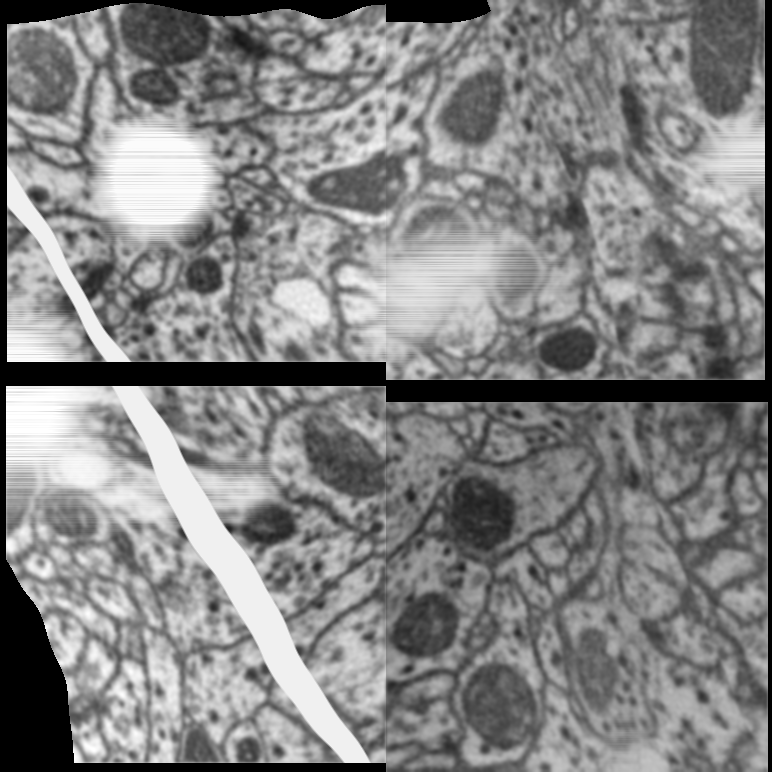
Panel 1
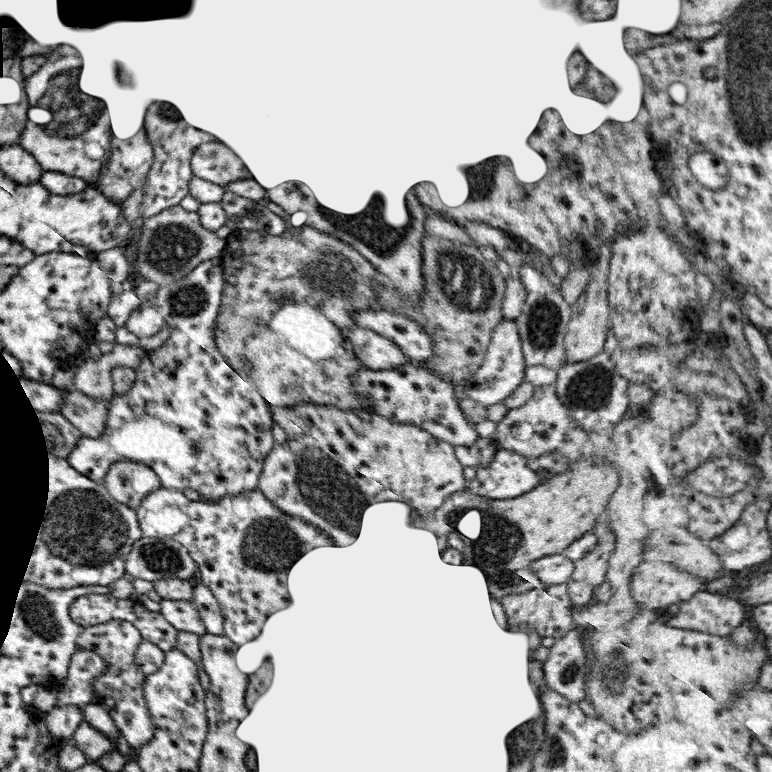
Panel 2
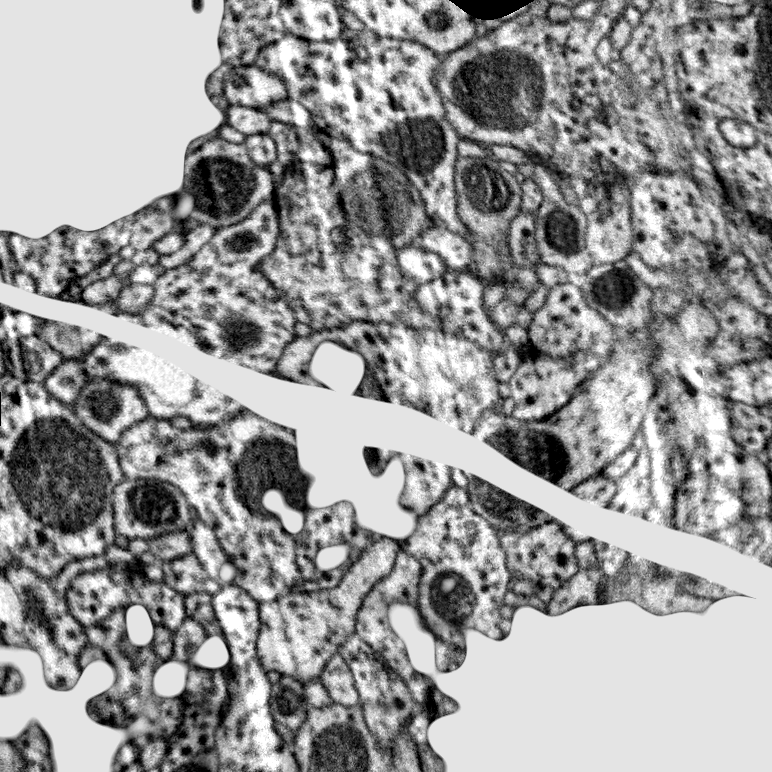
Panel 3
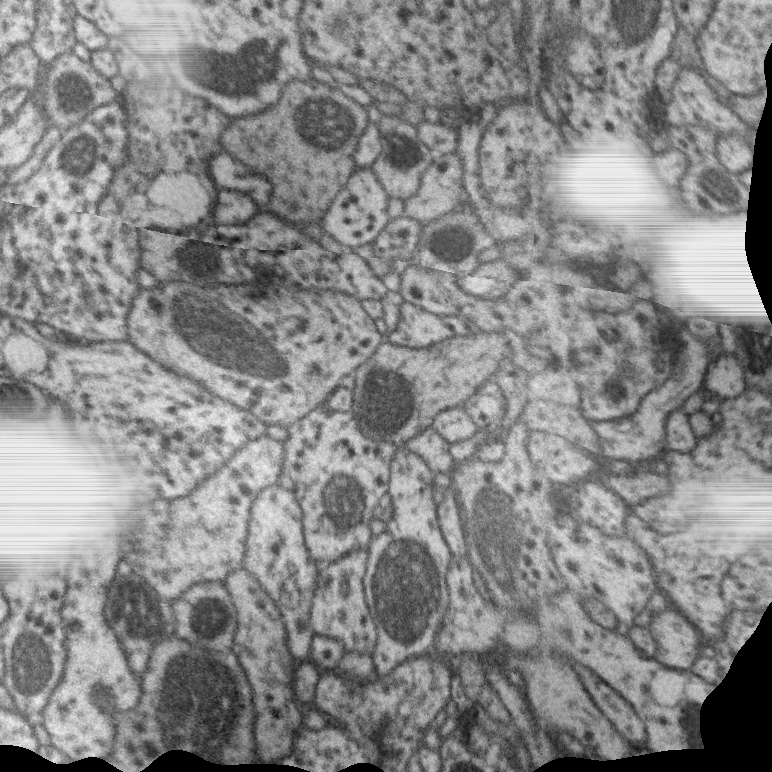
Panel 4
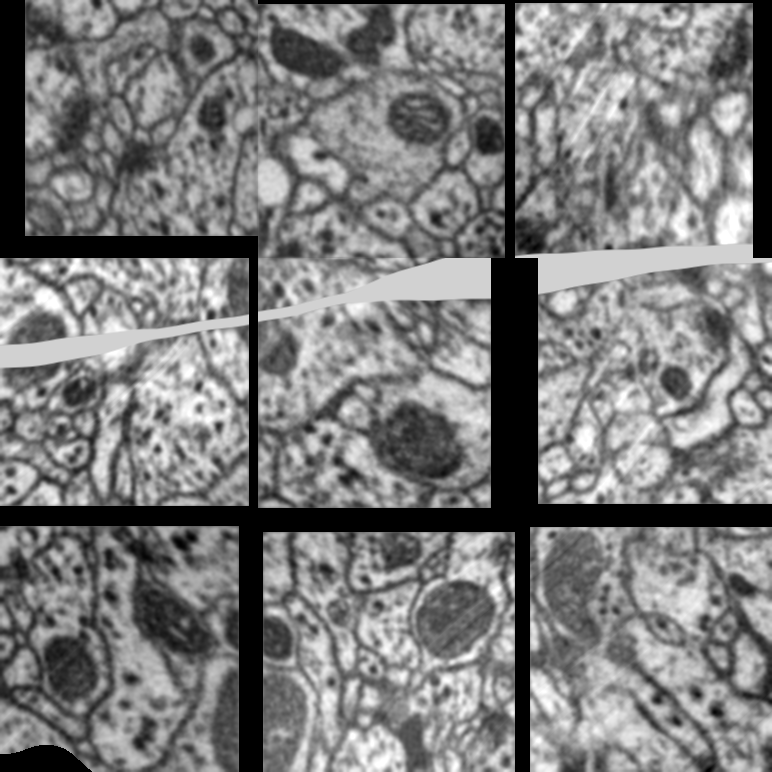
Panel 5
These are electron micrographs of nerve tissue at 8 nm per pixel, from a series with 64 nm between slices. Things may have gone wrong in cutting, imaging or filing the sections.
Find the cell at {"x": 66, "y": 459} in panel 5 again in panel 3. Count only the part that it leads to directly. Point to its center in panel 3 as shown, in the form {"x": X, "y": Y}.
{"x": 186, "y": 576}

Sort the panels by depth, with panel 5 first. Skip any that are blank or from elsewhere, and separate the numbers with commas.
5, 4, 1, 2, 3

